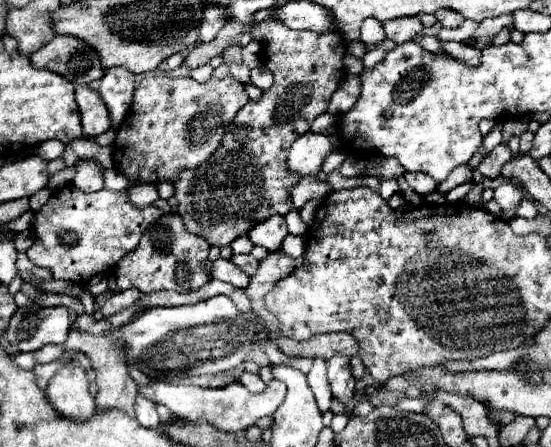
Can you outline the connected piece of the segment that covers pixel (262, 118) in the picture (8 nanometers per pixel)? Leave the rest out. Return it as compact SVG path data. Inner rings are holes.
M272 17L264 19L260 25L252 27L252 39L262 43L262 61L264 67L268 67L274 75L274 85L256 101L246 103L232 123L228 125L220 147L212 153L210 159L206 159L196 169L184 169L176 175L172 181L174 185L174 199L178 201L178 213L184 217L184 225L190 233L196 233L204 237L214 247L230 245L236 237L246 235L248 229L252 229L256 223L268 219L270 215L286 215L292 209L290 203L290 187L296 185L296 177L288 177L288 169L284 169L284 161L288 157L290 145L304 133L308 133L310 123L326 113L328 101L332 93L338 89L344 69L342 59L346 53L346 43L338 31L294 31L286 25L280 25L278 21L272 21Z

